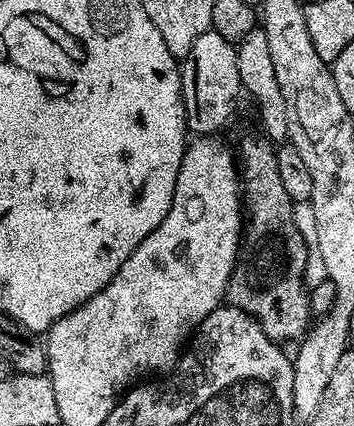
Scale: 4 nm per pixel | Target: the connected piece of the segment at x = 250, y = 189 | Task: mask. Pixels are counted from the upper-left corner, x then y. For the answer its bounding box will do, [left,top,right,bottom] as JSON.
[225,133,312,341]

